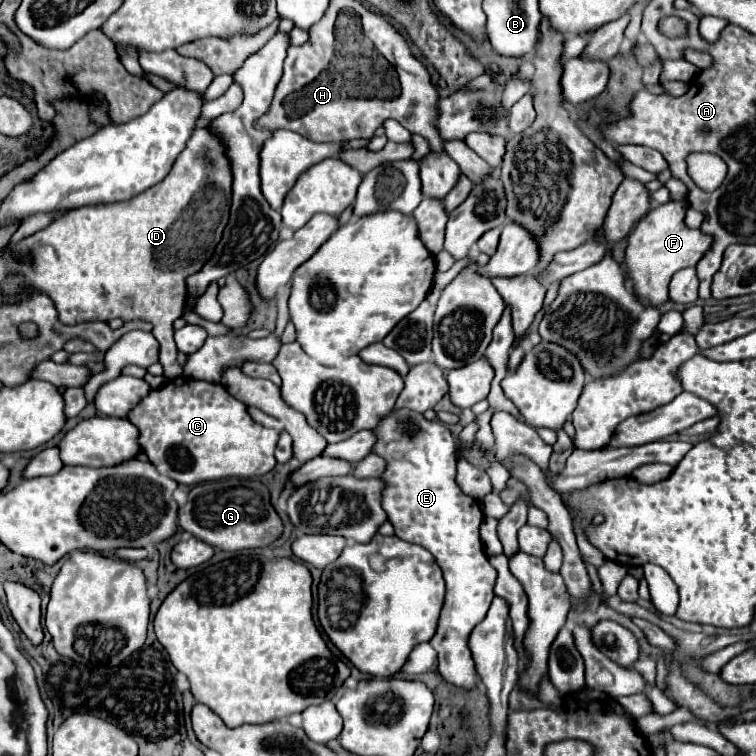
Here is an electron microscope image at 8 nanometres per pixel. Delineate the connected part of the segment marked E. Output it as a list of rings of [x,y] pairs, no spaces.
[[[393,409],[377,423],[373,435],[377,441],[371,453],[387,461],[379,477],[385,483],[381,505],[395,527],[395,535],[431,551],[447,583],[437,631],[429,641],[437,651],[439,673],[447,683],[471,689],[477,683],[477,671],[467,639],[473,627],[483,621],[495,597],[493,585],[497,579],[497,571],[483,553],[483,543],[479,539],[483,511],[479,501],[465,495],[455,481],[457,445],[443,423],[427,421],[421,413],[411,409]]]

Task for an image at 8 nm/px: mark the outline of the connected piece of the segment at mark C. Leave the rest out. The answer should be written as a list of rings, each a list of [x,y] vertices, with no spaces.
[[[177,377],[167,381],[161,389],[153,389],[133,411],[127,415],[131,423],[139,429],[139,445],[147,453],[149,461],[157,467],[161,475],[169,475],[181,485],[197,485],[203,481],[217,481],[227,477],[257,479],[269,473],[275,461],[275,447],[279,441],[279,431],[255,423],[247,411],[247,405],[227,393],[221,383],[197,381],[189,377]]]

